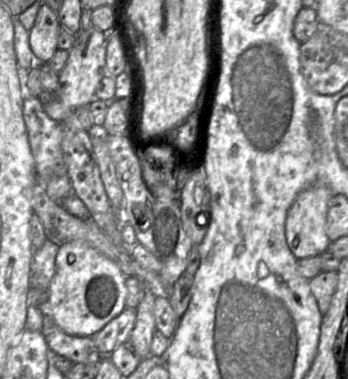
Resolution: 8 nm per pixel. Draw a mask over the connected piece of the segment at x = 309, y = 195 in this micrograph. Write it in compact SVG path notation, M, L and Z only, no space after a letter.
M312 185L301 191L289 208L285 221L285 238L290 251L297 259L320 256L328 251L331 241L326 234L326 218L332 196L328 186Z

